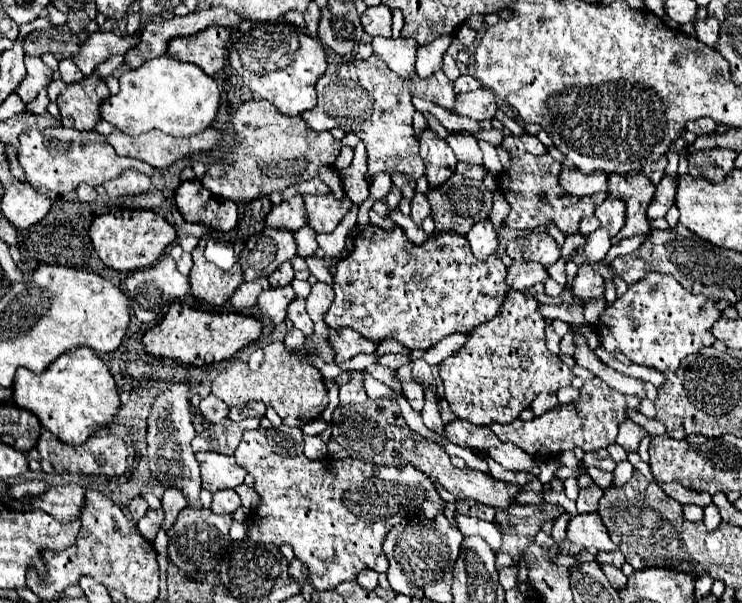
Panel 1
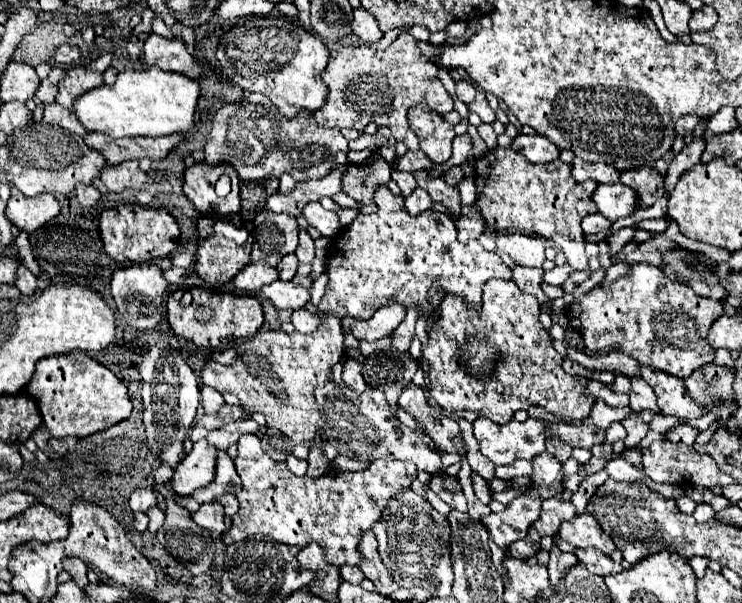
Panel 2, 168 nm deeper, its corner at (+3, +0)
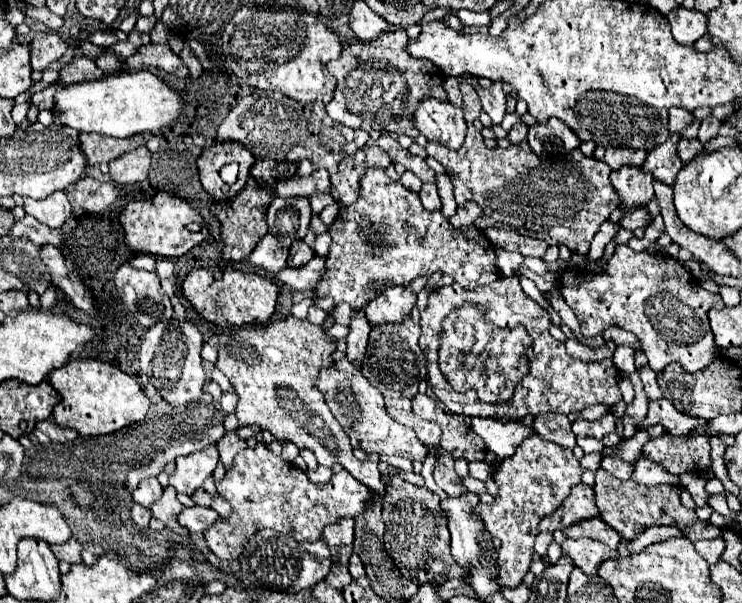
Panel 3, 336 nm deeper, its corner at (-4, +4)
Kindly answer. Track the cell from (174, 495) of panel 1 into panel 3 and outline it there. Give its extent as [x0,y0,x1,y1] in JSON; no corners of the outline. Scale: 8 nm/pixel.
[217,433,247,467]

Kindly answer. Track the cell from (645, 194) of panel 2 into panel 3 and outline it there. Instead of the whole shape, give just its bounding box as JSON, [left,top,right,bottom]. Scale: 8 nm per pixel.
[643,133,683,185]

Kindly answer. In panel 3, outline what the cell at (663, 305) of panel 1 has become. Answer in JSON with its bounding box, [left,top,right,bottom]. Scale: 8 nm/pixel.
[559,245,725,373]

